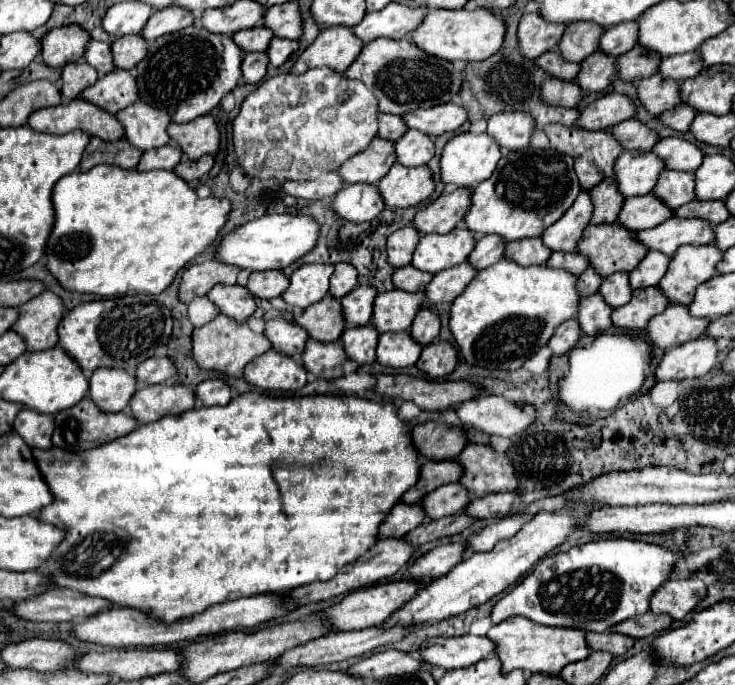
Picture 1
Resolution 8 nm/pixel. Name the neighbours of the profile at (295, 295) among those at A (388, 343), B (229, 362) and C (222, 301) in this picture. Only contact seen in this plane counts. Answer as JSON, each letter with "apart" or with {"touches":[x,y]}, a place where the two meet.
{"A":"apart","B":"apart","C":"apart"}

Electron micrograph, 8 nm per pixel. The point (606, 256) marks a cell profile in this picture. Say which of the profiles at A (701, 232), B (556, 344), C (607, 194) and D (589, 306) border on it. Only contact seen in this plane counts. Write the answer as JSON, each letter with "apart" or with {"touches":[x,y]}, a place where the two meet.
{"A":{"touches":[639,242]},"B":"apart","C":{"touches":[603,223]},"D":"apart"}

